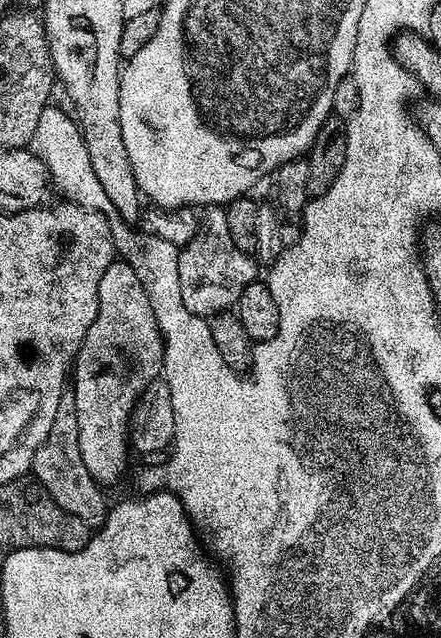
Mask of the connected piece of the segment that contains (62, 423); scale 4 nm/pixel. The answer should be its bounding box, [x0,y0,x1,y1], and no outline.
[32,392,108,528]

